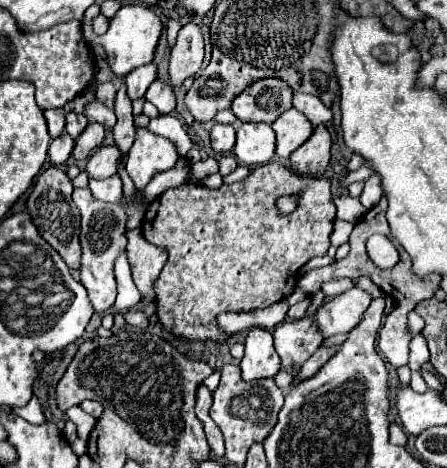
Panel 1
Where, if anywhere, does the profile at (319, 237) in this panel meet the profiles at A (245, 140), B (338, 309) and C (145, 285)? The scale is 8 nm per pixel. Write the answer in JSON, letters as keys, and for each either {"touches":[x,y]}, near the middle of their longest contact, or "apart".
{"A":{"touches":[261,165]},"B":"apart","C":{"touches":[165,261]}}

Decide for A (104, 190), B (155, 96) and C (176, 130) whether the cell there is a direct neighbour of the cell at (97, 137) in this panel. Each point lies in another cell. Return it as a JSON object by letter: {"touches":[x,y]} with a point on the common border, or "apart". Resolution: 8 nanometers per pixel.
{"A":"apart","B":"apart","C":"apart"}

